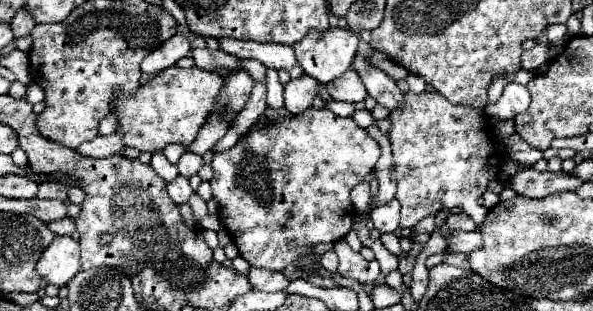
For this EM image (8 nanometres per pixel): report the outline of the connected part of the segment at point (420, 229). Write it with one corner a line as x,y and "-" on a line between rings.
432,214
426,218
423,218
413,227
413,234
411,238
416,237
422,233
432,233
435,230
436,223
435,223
436,214

